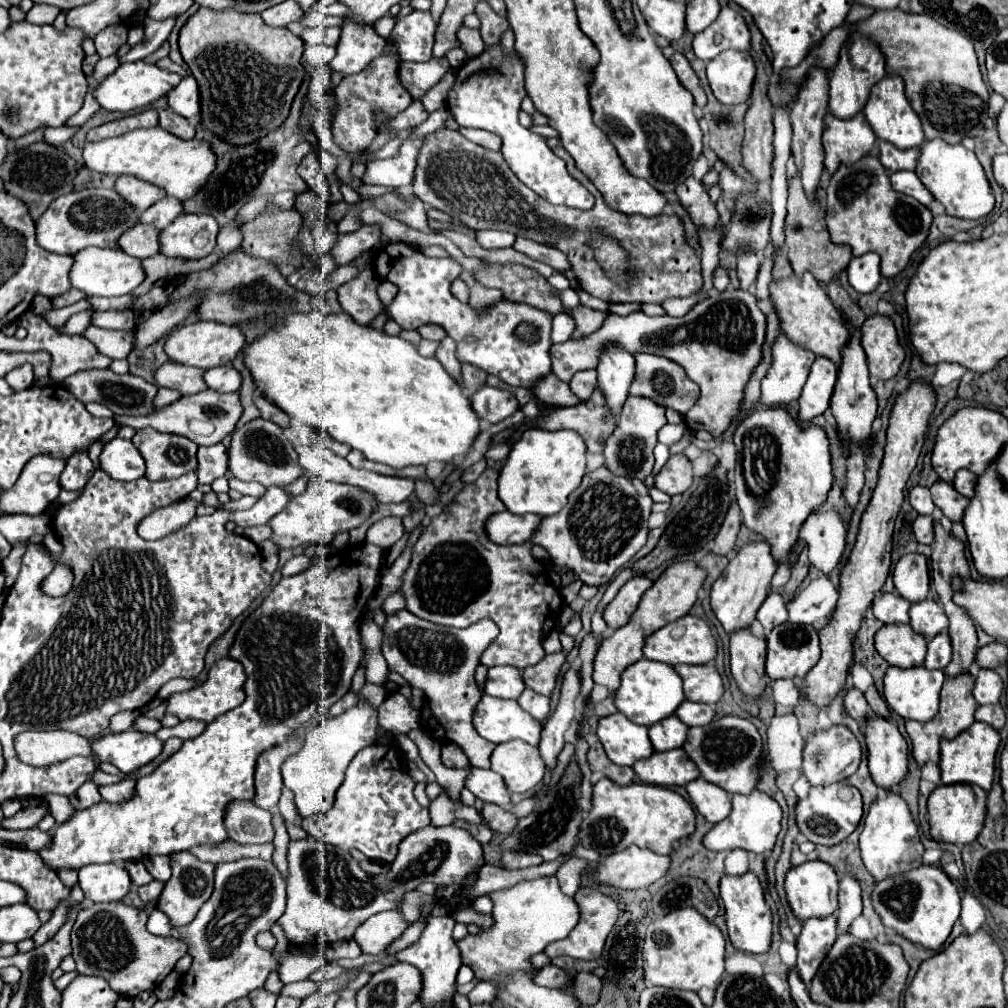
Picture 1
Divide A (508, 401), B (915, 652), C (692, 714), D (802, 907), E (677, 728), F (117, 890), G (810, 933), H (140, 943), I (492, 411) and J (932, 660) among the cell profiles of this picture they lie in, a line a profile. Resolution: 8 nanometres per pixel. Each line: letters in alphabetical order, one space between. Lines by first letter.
A I
B
C
D
E
F
G
H
J

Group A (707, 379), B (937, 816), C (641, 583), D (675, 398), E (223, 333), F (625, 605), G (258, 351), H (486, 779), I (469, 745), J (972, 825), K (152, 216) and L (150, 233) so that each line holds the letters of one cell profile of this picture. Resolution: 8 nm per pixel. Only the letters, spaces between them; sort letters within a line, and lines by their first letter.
A
B J
C F
D
E
G
H
I
K
L

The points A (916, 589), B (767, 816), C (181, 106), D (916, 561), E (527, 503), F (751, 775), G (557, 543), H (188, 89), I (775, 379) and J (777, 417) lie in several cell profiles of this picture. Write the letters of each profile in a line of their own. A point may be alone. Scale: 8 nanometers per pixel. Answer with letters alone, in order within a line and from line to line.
A D
B
C H
E
F
G
I
J

